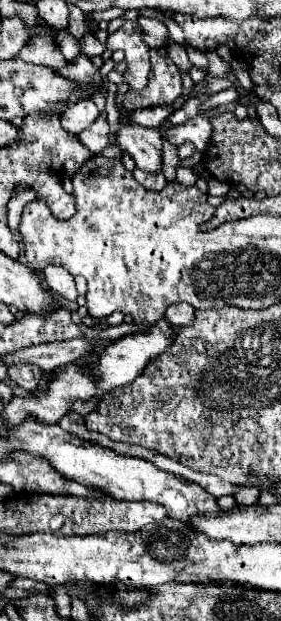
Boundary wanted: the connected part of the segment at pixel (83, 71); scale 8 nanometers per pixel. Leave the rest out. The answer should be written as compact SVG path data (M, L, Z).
M83 53L75 59L73 65L65 67L65 69L57 69L59 75L63 75L69 81L77 81L77 83L89 83L91 87L95 87L97 83L101 83L101 77L97 73L97 67L91 63L89 57L85 57Z

